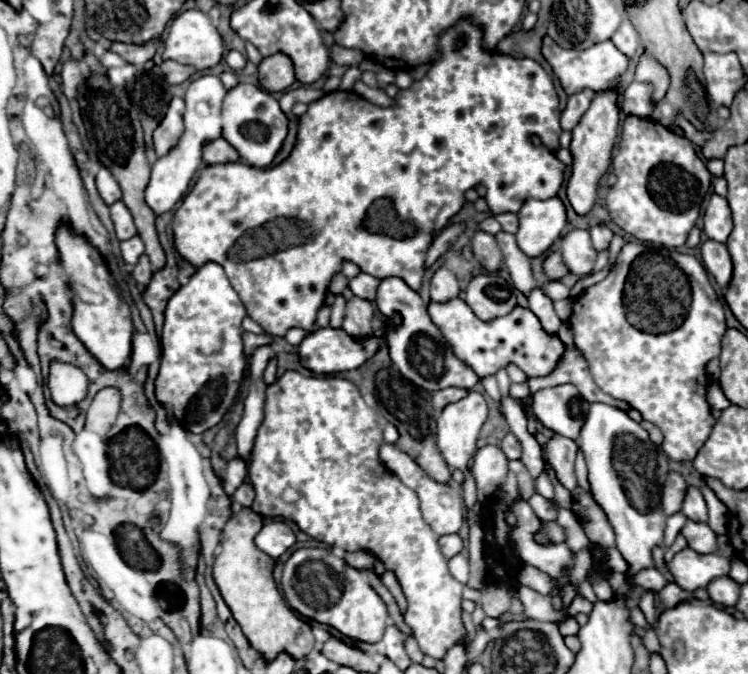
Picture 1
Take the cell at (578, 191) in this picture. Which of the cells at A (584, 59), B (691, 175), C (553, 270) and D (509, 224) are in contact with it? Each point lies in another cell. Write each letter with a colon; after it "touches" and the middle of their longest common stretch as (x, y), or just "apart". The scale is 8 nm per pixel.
A: touches (602, 89)
B: touches (616, 143)
C: apart
D: apart

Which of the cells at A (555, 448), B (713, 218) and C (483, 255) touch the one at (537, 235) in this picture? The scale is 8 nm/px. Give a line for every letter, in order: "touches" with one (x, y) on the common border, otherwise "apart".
A: apart
B: apart
C: apart

